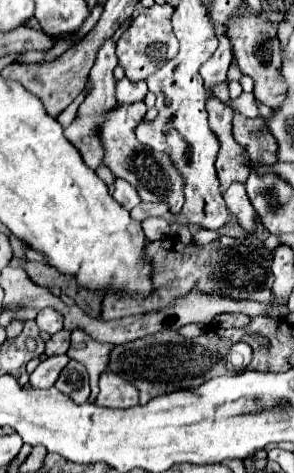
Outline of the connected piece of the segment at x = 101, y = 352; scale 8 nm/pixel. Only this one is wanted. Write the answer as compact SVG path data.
M75 329L71 335L71 347L67 351L67 355L79 363L83 363L89 371L91 377L91 393L88 402L95 403L99 393L99 375L107 369L107 357L111 353L113 345L107 343L99 343L95 339L91 339L83 329Z

